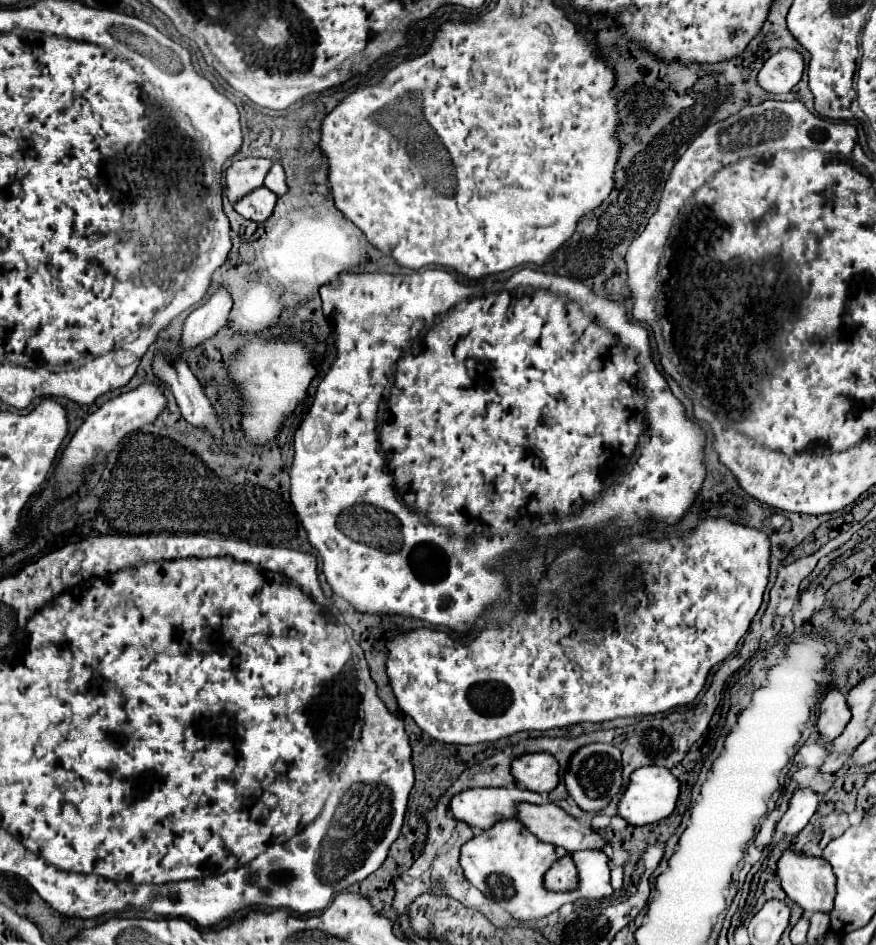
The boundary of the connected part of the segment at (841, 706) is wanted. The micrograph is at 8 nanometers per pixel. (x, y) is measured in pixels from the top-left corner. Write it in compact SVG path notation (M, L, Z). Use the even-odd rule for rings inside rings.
M830 688L826 698L820 704L820 716L816 722L818 734L822 736L822 740L832 742L836 736L842 734L848 720L850 720L850 710L848 710L846 698L834 688Z

